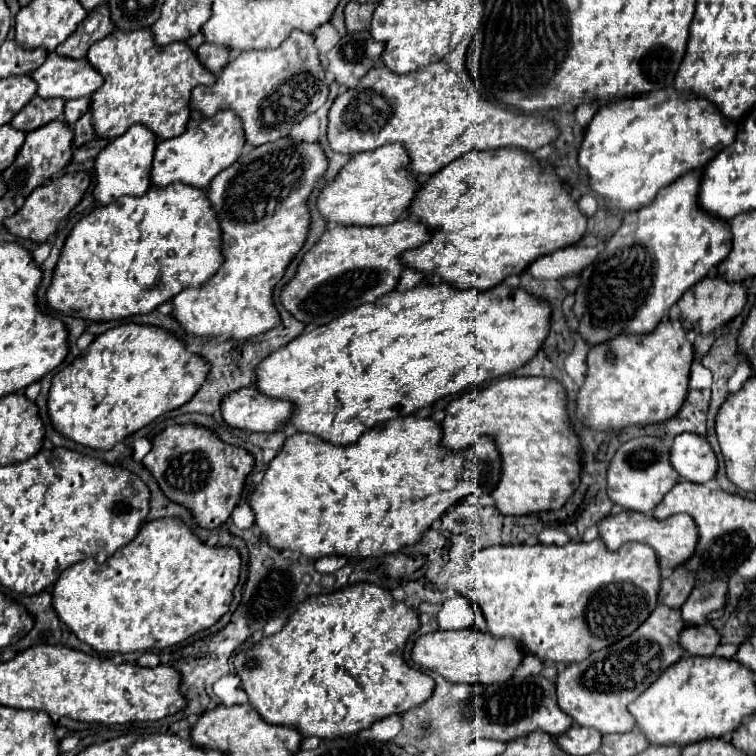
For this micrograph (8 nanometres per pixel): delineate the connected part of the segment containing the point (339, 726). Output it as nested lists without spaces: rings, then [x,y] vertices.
[[[358,582],[332,594],[310,596],[296,608],[280,632],[242,650],[234,658],[234,668],[242,680],[242,688],[248,692],[250,704],[266,722],[292,726],[300,730],[304,738],[350,736],[370,728],[376,720],[404,714],[408,708],[432,696],[434,680],[412,668],[402,656],[408,638],[418,628],[420,620],[416,608],[410,608],[404,600],[394,600],[388,588]]]

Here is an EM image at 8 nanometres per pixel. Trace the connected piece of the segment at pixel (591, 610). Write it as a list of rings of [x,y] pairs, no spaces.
[[[600,538],[564,546],[490,546],[472,554],[468,568],[456,576],[456,590],[482,608],[490,634],[516,638],[526,654],[536,654],[546,664],[572,664],[630,636],[652,614],[658,604],[660,562],[646,544],[622,544],[618,550],[608,550]]]

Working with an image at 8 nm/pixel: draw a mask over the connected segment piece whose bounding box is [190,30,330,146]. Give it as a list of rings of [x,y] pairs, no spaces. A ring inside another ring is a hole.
[[[292,30],[292,34],[274,50],[248,50],[238,54],[232,62],[226,64],[216,84],[194,88],[190,108],[198,108],[204,116],[214,116],[220,110],[234,110],[244,122],[246,142],[252,146],[260,146],[290,134],[294,124],[302,122],[308,114],[316,112],[328,100],[328,94],[330,94],[330,86],[326,82],[326,70],[322,68],[320,54],[314,46],[314,34]]]

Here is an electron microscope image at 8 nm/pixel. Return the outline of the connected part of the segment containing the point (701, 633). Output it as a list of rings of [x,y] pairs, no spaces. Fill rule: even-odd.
[[[712,624],[686,628],[680,636],[686,656],[712,656],[720,644],[720,632]]]

